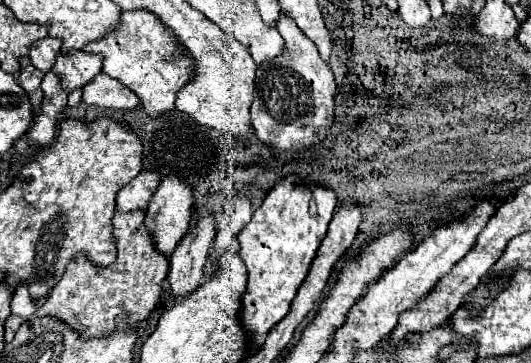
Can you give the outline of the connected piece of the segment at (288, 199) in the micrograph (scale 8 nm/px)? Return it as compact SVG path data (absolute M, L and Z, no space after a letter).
M295 174L279 180L239 234L241 258L249 270L241 320L257 346L265 342L271 326L287 316L337 206L337 196L331 188L321 188L315 182L307 186L303 182L305 180Z

